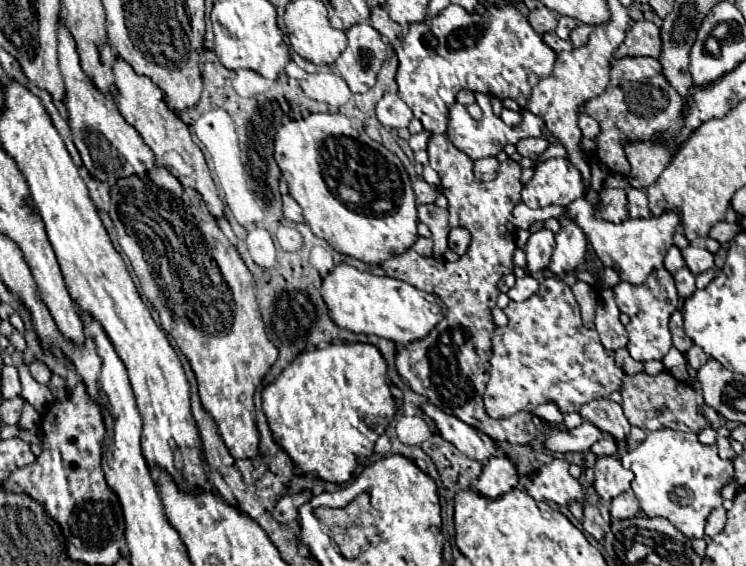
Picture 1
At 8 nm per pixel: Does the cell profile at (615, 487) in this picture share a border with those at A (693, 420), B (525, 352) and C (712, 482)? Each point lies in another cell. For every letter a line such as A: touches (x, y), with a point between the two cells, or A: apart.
A: apart
B: apart
C: touches (627, 469)

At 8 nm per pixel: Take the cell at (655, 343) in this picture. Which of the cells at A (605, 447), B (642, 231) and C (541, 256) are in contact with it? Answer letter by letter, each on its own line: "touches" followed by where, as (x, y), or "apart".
A: apart
B: touches (645, 280)
C: apart

